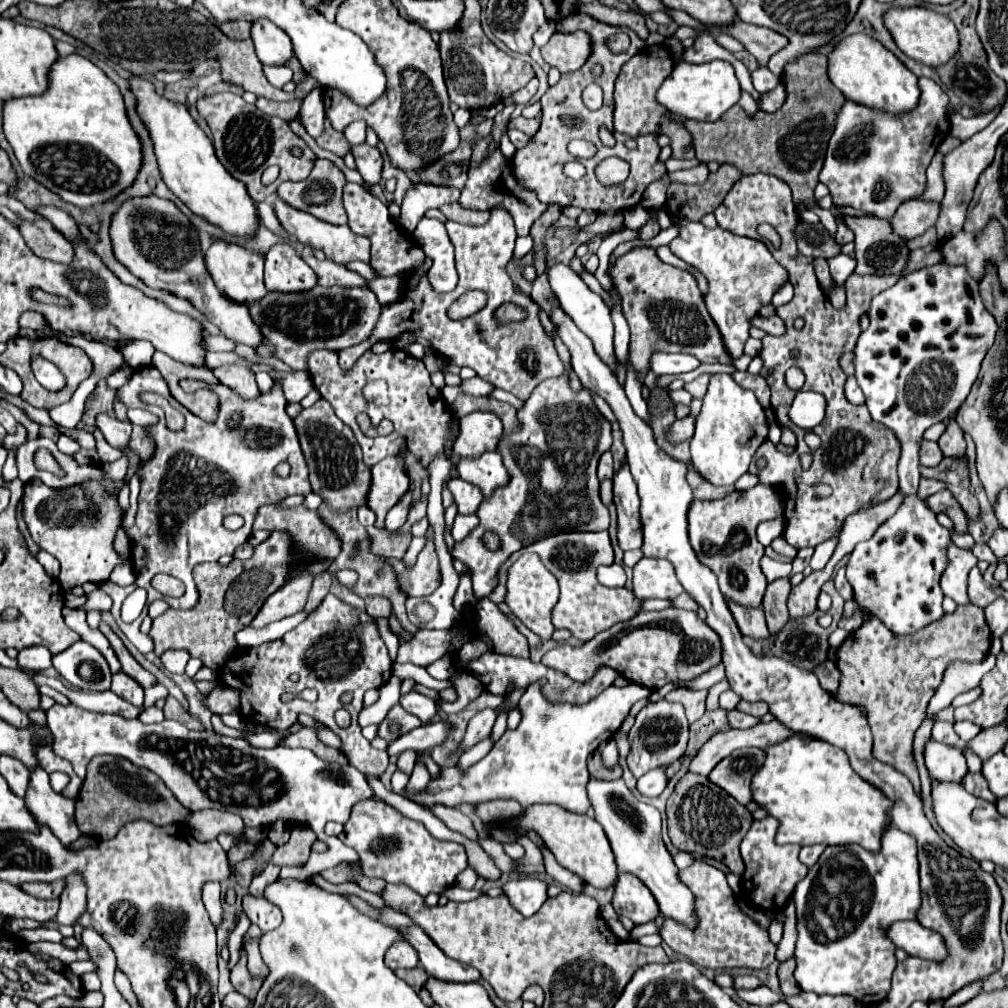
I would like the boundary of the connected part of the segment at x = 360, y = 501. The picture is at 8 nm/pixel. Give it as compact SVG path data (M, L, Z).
M319 399L313 407L303 409L295 419L299 443L309 467L309 483L333 511L347 513L351 507L367 505L367 493L371 489L371 469L365 465L361 447L353 431L333 413L325 399Z

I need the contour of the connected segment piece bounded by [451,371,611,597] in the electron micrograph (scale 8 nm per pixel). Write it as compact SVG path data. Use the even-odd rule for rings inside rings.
M565 371L565 375L561 375L561 377L545 379L543 383L539 383L539 385L533 389L531 397L525 401L523 409L517 411L517 417L519 417L519 421L521 421L521 429L519 429L517 433L513 433L513 435L503 435L503 439L501 439L501 443L499 443L499 447L497 447L497 449L501 451L503 459L505 459L505 467L507 467L507 471L509 471L509 475L511 475L511 481L509 481L507 487L503 487L503 491L497 491L497 495L495 495L489 503L483 503L483 505L477 509L477 515L479 515L479 519L481 519L479 527L475 527L473 533L471 533L465 541L455 543L453 553L451 553L455 559L463 561L467 567L473 567L473 591L475 591L475 597L477 597L477 595L489 595L489 593L493 591L493 587L495 587L495 583L497 583L497 577L495 577L495 575L497 575L497 567L499 567L513 551L519 551L521 547L525 547L525 545L529 545L529 543L535 543L537 539L543 539L543 537L549 537L549 535L557 535L557 533L561 533L561 531L605 531L605 529L609 529L609 521L611 521L609 509L607 509L607 505L603 505L603 501L601 501L601 497L599 497L599 479L597 479L597 461L599 461L601 453L605 453L605 451L611 447L611 425L609 425L607 419L603 419L603 417L599 419L599 411L597 411L597 407L593 405L591 391L587 391L587 389L581 389L579 393L571 391L571 389L569 389L569 383L567 383L567 371ZM485 533L495 533L495 535L499 535L499 549L491 551L491 549L485 547L485 541L483 541Z

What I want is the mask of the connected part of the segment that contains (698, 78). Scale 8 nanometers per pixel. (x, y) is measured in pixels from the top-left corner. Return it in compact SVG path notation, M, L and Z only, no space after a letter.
M681 61L675 65L673 73L663 81L663 85L657 91L657 101L663 107L667 107L675 115L697 121L717 121L739 101L739 97L741 97L741 87L735 69L729 61L709 61L703 65Z

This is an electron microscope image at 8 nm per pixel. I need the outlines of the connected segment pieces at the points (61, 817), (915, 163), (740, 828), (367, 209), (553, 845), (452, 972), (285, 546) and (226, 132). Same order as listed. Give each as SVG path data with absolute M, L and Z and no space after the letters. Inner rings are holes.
M41 767L31 771L29 795L25 795L25 801L37 823L47 825L63 845L69 845L75 827L75 799L55 793L49 785L49 775Z
M927 77L919 79L919 87L921 101L913 115L885 115L883 111L869 111L849 101L841 107L819 173L819 181L829 187L835 205L851 205L853 209L863 209L873 217L891 221L901 203L925 191L925 171L939 141L949 131L949 117L945 113L949 101L945 91Z
M685 773L667 801L669 837L681 851L701 853L705 857L723 861L731 873L743 875L743 859L739 855L739 843L753 823L751 811L737 799L727 795L721 787L709 781L705 775Z
M347 183L343 189L343 205L349 215L349 227L357 235L373 235L373 253L371 265L379 271L381 277L397 275L399 271L413 271L423 261L423 251L417 243L411 243L405 235L401 235L399 227L389 217L387 205L365 191L359 183Z
M537 805L525 809L521 813L521 819L517 819L517 823L509 823L509 827L505 829L489 829L489 831L497 841L515 841L517 835L527 833L527 829L533 829L545 841L545 845L551 849L561 867L579 875L587 885L593 885L597 889L609 889L613 887L613 883L617 883L619 871L613 859L613 849L609 847L605 831L593 817L571 813L561 805Z
M417 925L409 927L409 929L401 929L401 933L405 935L405 941L409 941L413 945L413 949L419 955L419 961L423 965L423 969L427 971L429 977L447 981L447 983L475 983L481 981L481 973L469 965L463 965L459 961L449 959L431 939L429 935L425 935L425 931Z
M271 533L271 537L253 549L249 559L233 559L229 565L201 563L193 569L195 583L199 589L199 603L193 611L167 609L163 615L153 619L149 637L155 643L155 655L161 657L169 649L187 649L191 657L203 661L203 665L219 671L235 651L233 635L247 627L257 615L265 599L277 591L287 579L293 551L285 533Z
M231 91L215 93L215 95L199 99L197 111L211 129L217 159L225 165L225 169L235 179L243 181L249 187L249 195L253 197L253 201L257 201L257 203L265 201L269 195L273 195L277 191L279 183L283 183L283 181L303 181L309 175L315 153L305 145L305 141L301 137L297 137L291 131L287 121L261 113L255 105L245 103L241 95L231 93ZM293 147L301 149L301 157L295 157L291 153ZM269 165L279 165L281 173L273 185L265 187L265 185L261 185L261 173Z

